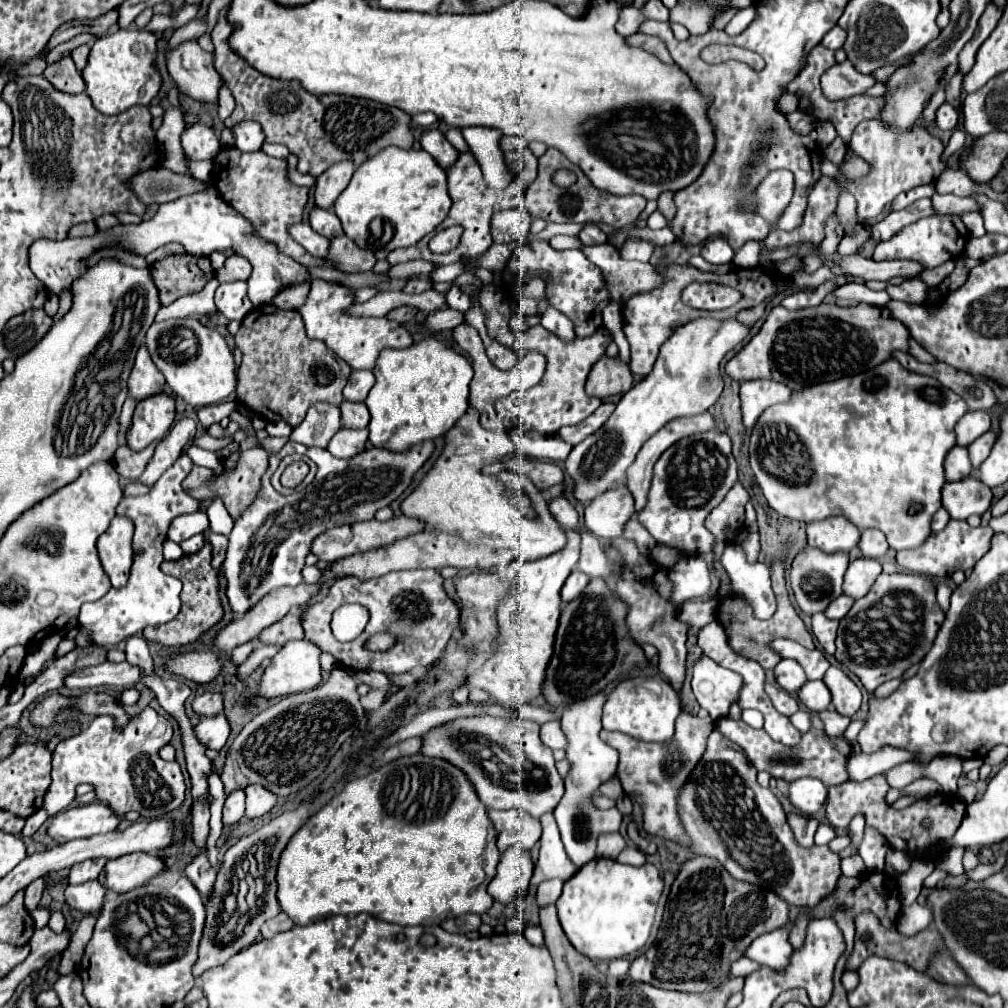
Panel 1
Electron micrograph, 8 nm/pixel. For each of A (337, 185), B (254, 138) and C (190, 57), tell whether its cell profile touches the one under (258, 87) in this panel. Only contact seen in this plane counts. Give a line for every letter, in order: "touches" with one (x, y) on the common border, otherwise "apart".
A: touches (337, 163)
B: touches (253, 121)
C: touches (216, 70)

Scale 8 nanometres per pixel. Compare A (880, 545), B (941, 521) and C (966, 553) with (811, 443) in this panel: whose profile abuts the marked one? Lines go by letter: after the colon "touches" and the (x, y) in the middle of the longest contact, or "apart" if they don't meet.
A: touches (880, 531)
B: touches (932, 518)
C: touches (913, 547)

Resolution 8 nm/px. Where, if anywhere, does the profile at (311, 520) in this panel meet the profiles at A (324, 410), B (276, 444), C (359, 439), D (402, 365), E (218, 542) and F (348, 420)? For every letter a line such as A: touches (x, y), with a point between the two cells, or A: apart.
A: touches (306, 445)
B: touches (280, 448)
C: touches (345, 458)
D: touches (399, 452)
E: touches (225, 553)
F: apart

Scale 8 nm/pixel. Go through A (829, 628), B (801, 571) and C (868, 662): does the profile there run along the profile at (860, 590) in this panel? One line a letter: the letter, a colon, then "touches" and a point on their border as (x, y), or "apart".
A: apart
B: touches (844, 574)
C: touches (869, 591)

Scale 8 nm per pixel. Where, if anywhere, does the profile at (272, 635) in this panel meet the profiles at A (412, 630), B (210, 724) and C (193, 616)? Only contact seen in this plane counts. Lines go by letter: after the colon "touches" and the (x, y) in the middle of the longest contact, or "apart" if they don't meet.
A: touches (301, 624)
B: apart
C: apart

